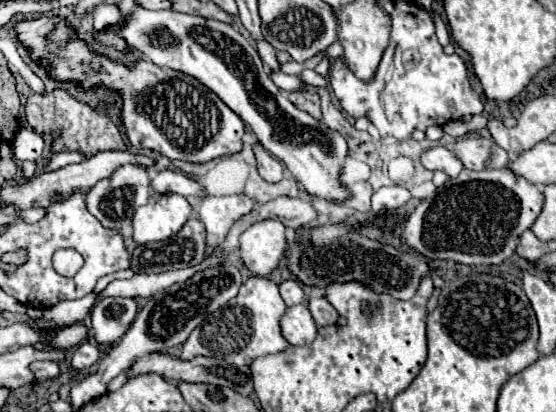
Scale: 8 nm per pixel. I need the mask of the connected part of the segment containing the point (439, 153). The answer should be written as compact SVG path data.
M436 146L436 148L426 150L420 160L428 170L432 170L432 172L442 170L450 178L456 178L464 168L464 164L456 158L456 154L452 150L448 150L448 148L444 148L444 146Z

